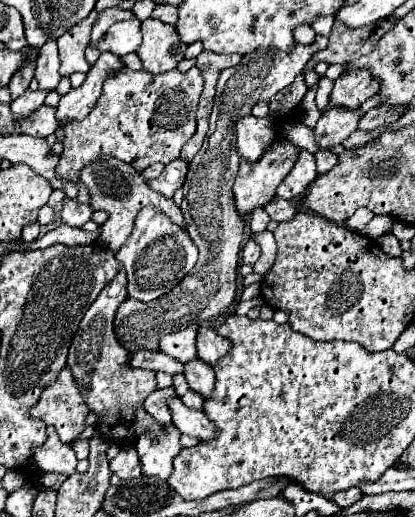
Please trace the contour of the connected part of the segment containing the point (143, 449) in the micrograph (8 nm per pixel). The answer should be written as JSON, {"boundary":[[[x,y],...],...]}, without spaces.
{"boundary":[[[164,425],[166,435],[150,439],[148,435],[140,435],[136,441],[136,451],[140,455],[142,473],[146,477],[168,479],[172,471],[172,461],[180,453],[180,431],[174,425]]]}

